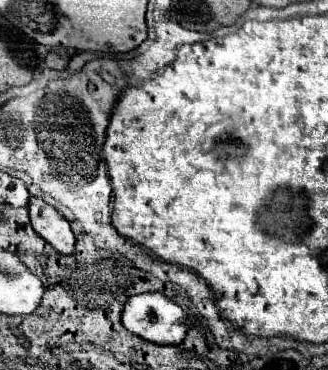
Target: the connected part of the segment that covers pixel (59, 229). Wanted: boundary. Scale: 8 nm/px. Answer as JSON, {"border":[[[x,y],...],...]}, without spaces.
{"border":[[[33,196],[29,200],[29,218],[35,232],[55,246],[61,254],[71,254],[75,248],[75,234],[71,232],[69,222],[45,200]]]}

